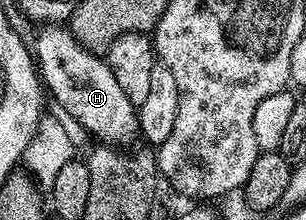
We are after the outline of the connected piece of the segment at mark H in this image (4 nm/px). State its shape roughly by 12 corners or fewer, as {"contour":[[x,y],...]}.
{"contour":[[64,25],[34,35],[47,94],[100,141],[138,131],[111,63]]}

